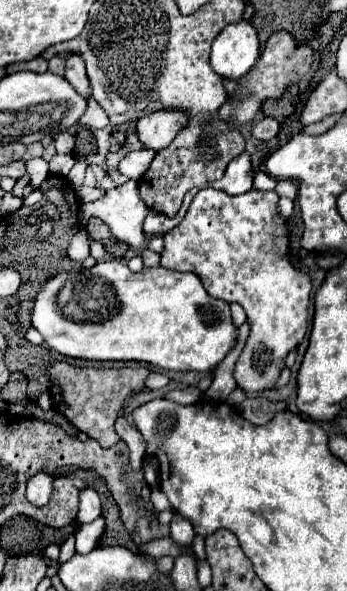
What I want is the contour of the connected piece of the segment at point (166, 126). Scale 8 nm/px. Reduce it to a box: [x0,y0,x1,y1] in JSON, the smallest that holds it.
[137,110,189,152]

